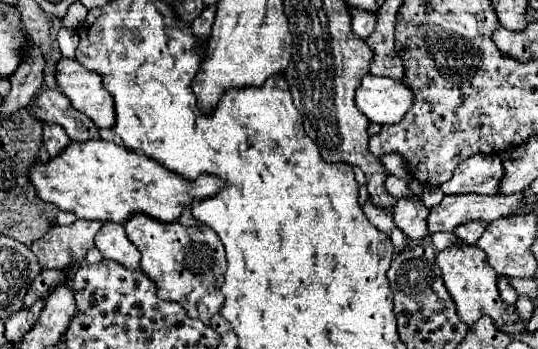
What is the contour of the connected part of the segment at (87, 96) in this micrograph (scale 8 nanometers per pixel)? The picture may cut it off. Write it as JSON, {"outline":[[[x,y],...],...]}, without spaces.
{"outline":[[[61,58],[55,68],[55,80],[71,104],[87,114],[97,128],[111,128],[115,124],[113,98],[105,92],[99,74],[83,68],[77,60]]]}

